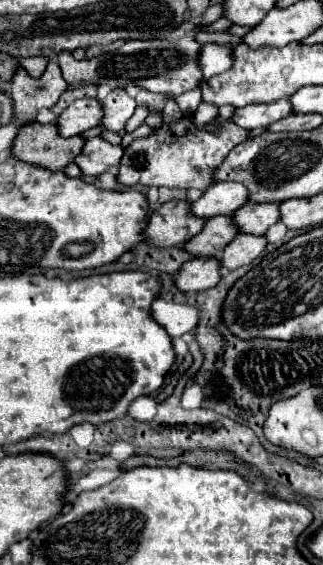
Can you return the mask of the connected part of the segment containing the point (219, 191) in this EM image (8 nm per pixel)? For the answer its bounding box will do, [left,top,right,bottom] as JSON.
[192,183,248,219]

